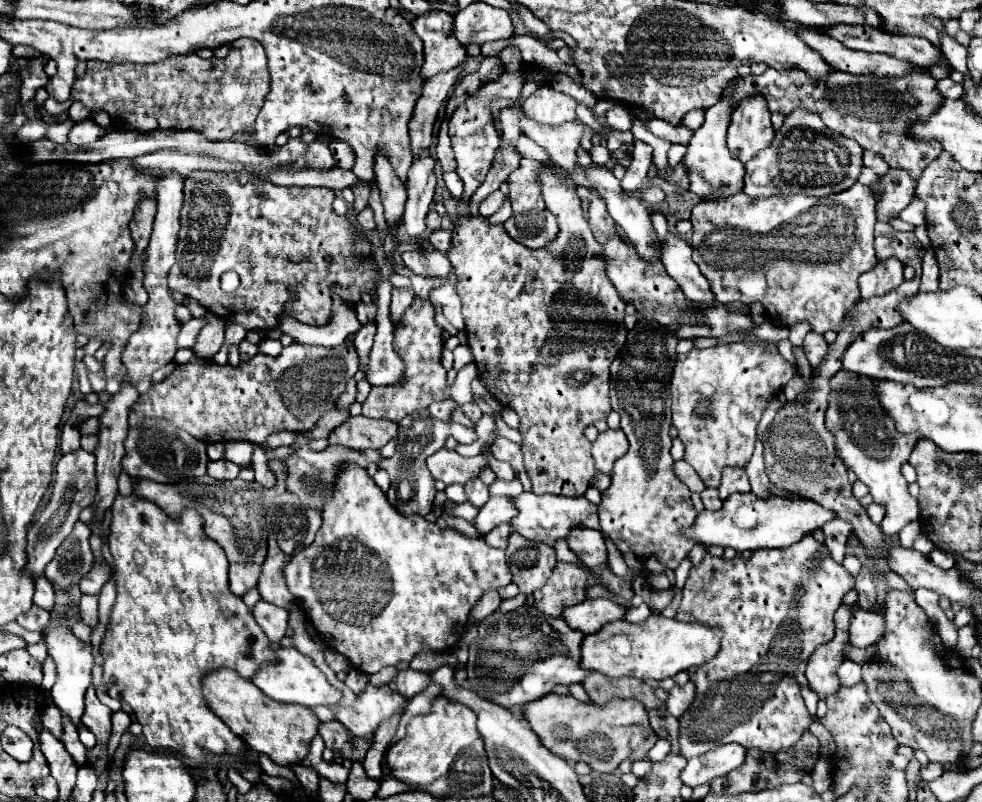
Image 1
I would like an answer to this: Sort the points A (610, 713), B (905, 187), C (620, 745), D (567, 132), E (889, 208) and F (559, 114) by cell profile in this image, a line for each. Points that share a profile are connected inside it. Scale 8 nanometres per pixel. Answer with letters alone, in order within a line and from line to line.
A C
B E
D
F

